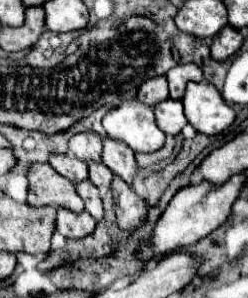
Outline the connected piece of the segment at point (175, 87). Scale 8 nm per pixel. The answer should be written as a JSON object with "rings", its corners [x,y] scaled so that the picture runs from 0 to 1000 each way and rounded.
{"rings":[[[758,211],[758,218],[726,218],[726,225],[702,225],[694,238],[677,238],[669,252],[677,265],[677,285],[685,285],[685,332],[734,332],[742,319],[742,292],[758,272],[815,272],[815,238],[806,225],[790,225],[782,211]]]}

